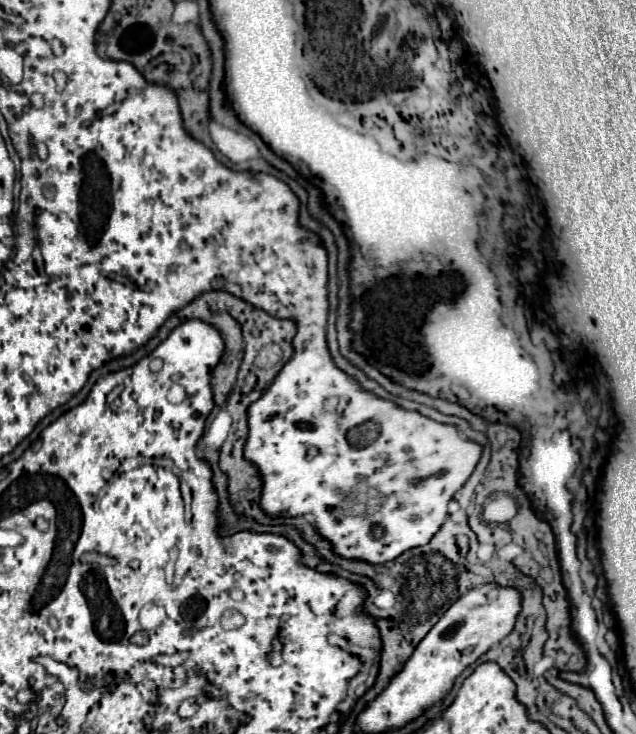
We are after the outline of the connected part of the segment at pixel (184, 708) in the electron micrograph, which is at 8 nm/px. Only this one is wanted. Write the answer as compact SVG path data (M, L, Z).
M197 698L186 699L180 705L178 714L182 718L188 718L195 713L199 705L200 704L198 703Z

